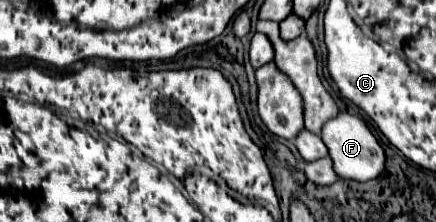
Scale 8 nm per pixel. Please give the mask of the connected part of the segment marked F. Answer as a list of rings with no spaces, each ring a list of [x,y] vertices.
[[[340,112],[336,118],[328,120],[320,132],[320,138],[324,140],[334,172],[338,178],[346,180],[356,180],[356,182],[368,182],[380,176],[380,172],[385,168],[386,153],[374,134],[368,128],[367,123],[357,115]]]

